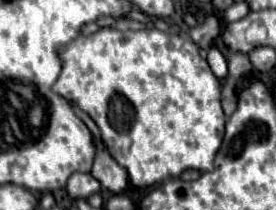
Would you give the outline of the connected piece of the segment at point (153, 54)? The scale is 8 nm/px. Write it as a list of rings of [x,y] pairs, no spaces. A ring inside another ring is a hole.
[[[99,28],[97,32],[89,34],[89,36],[83,36],[79,34],[69,46],[61,46],[59,50],[59,58],[61,58],[61,74],[57,78],[57,82],[53,84],[53,90],[55,94],[61,94],[67,102],[71,104],[77,104],[83,112],[87,112],[93,122],[99,126],[101,130],[101,138],[109,150],[109,154],[113,156],[113,160],[117,160],[117,164],[121,168],[127,170],[127,176],[129,176],[129,182],[137,188],[147,188],[147,186],[153,186],[169,176],[177,178],[181,176],[183,170],[199,170],[199,172],[207,172],[213,168],[213,158],[221,146],[221,140],[223,140],[223,134],[225,134],[225,114],[223,114],[223,108],[221,108],[221,82],[219,78],[211,72],[209,64],[205,58],[201,58],[199,54],[199,48],[193,44],[193,40],[189,38],[183,38],[179,34],[169,34],[169,32],[161,32],[157,28],[145,28],[145,30],[127,30],[127,32],[121,32],[121,30],[115,30],[115,28]]]

